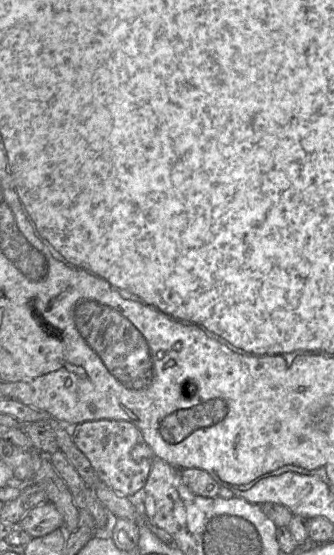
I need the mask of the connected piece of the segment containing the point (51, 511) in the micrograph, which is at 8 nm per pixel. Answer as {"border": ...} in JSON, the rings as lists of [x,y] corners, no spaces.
{"border":[[[46,501],[30,509],[17,526],[35,538],[64,528],[64,520],[56,506],[52,502]]]}

